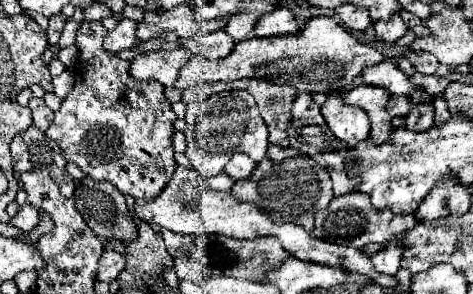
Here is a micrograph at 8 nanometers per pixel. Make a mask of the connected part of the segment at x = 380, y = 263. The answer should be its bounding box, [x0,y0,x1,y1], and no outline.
[371,239,403,273]

